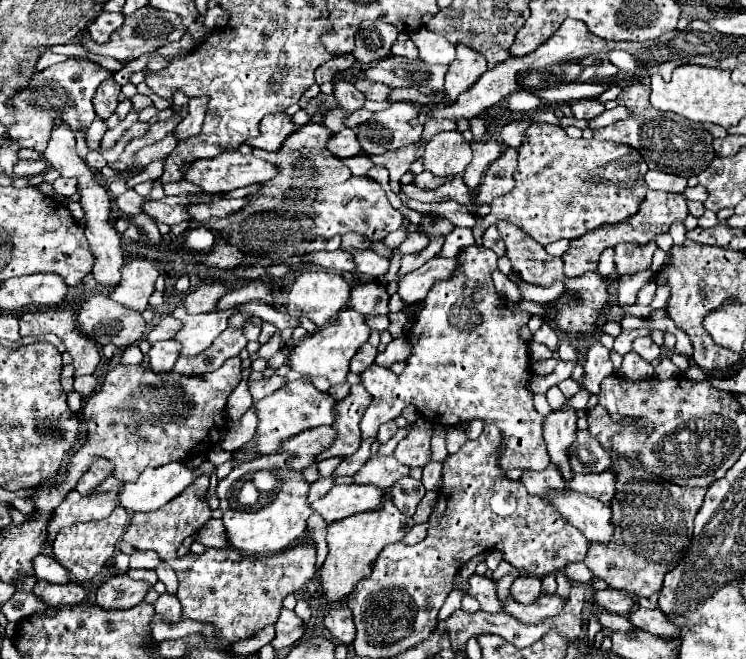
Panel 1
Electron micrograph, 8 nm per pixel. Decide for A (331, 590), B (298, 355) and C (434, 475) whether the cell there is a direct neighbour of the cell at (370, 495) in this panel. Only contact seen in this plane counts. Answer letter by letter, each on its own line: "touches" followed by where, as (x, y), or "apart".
A: touches (361, 511)
B: apart
C: apart

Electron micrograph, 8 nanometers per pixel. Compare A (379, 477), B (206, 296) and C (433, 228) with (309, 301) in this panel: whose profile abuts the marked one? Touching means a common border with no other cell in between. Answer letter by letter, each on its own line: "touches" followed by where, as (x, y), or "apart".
A: apart
B: apart
C: apart

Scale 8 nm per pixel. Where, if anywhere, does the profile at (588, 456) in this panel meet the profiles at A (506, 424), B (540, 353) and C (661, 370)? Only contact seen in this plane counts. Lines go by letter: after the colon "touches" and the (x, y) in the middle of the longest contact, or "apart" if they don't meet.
A: apart
B: apart
C: apart

